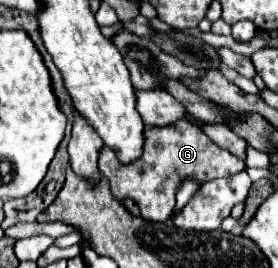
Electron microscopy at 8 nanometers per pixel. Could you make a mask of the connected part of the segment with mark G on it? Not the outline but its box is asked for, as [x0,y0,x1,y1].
[98,119,246,221]

